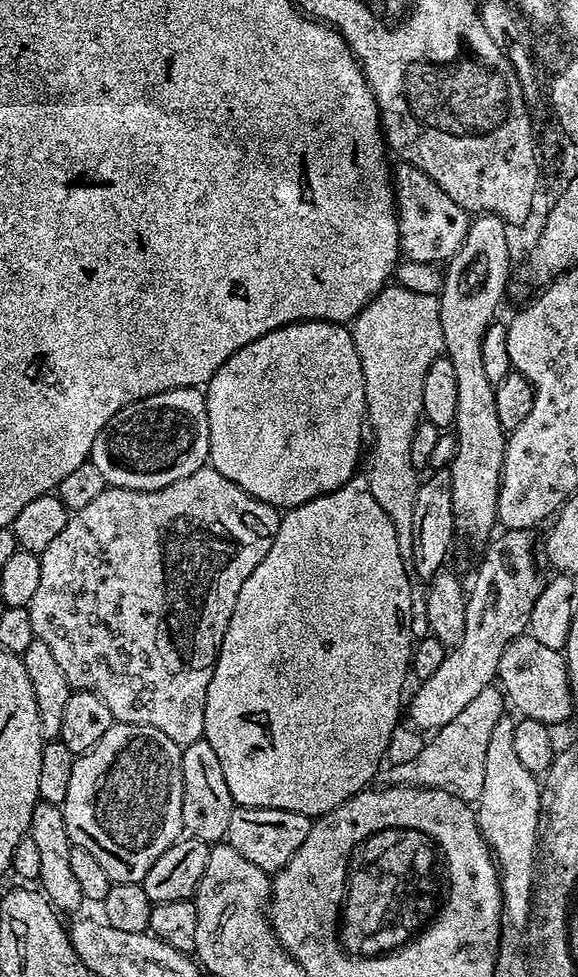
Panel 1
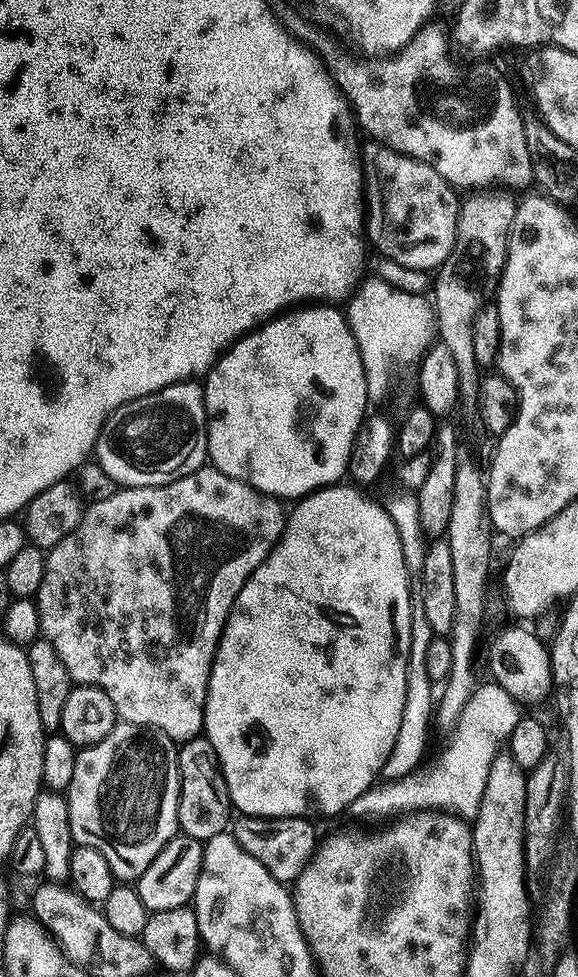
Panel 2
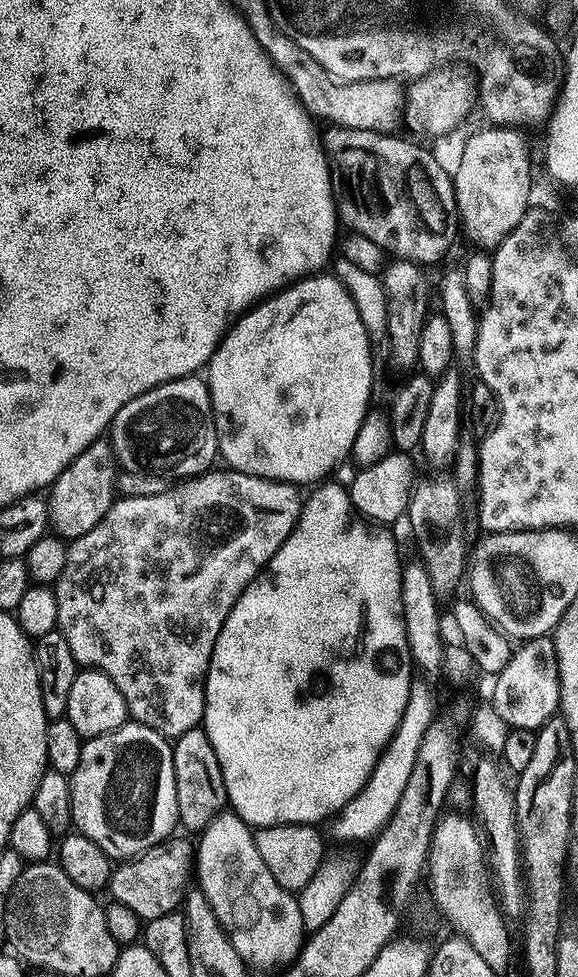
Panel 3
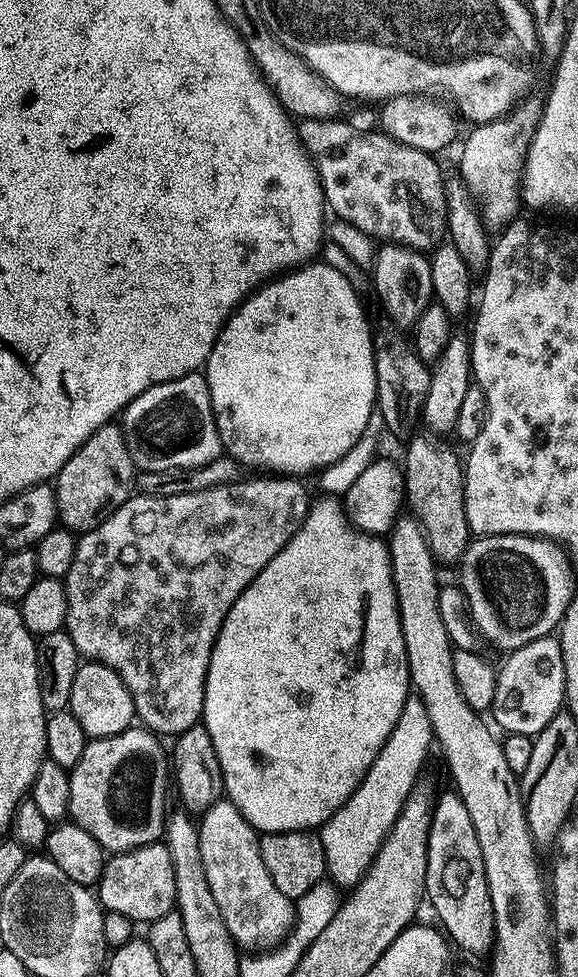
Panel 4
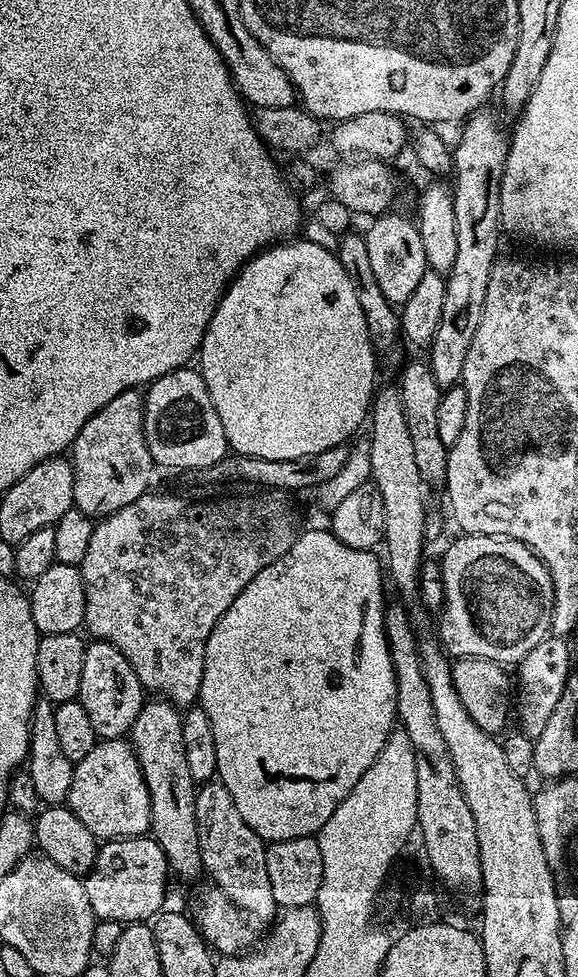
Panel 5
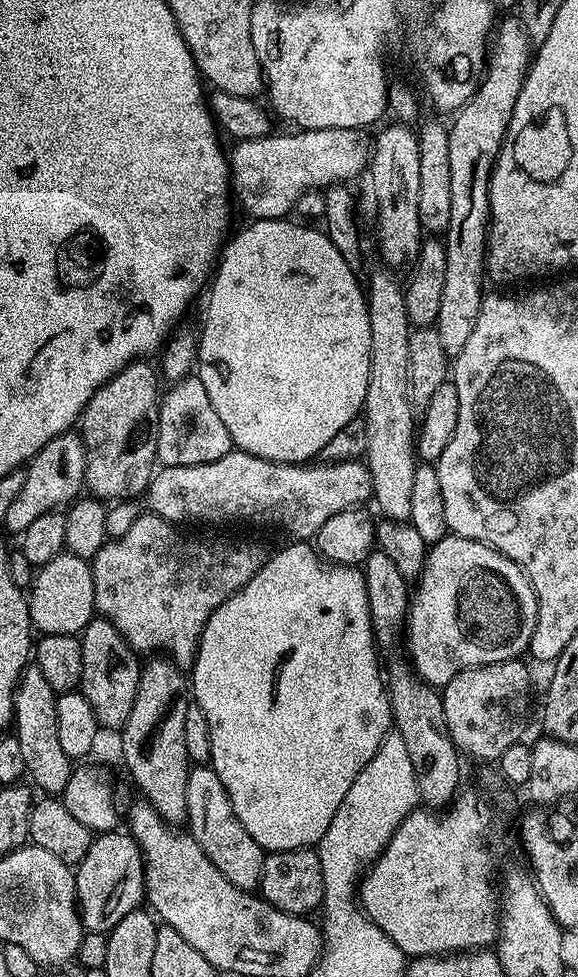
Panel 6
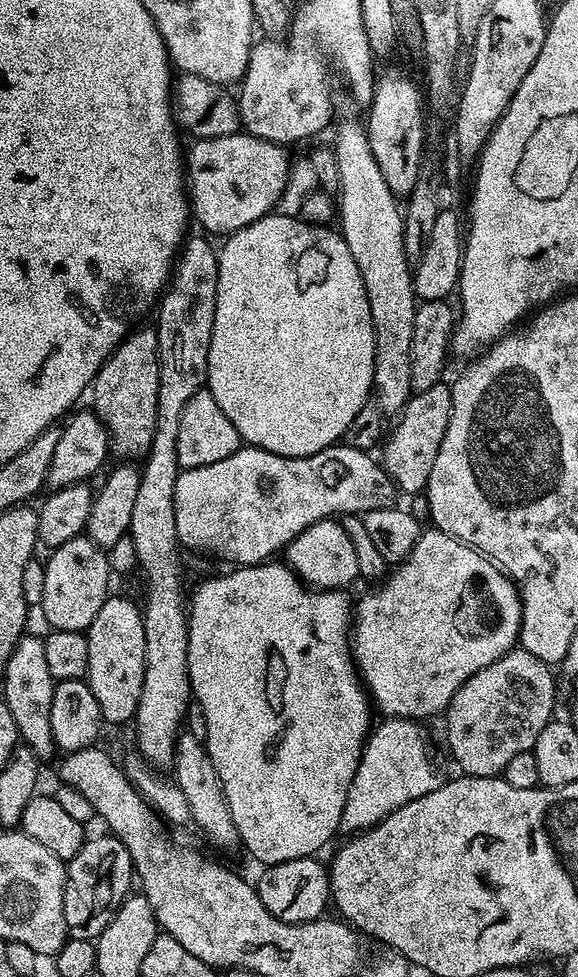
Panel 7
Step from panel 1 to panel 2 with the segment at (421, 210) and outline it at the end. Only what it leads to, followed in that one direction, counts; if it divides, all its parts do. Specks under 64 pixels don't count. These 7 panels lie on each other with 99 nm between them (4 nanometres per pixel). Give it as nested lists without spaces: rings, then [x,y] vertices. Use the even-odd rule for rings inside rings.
[[[376,146],[373,149],[373,152],[362,160],[365,181],[370,182],[366,192],[366,236],[371,247],[373,244],[379,255],[393,259],[404,267],[422,272],[439,269],[440,265],[446,262],[456,241],[460,213],[457,189],[445,182],[442,174],[438,174],[438,170],[434,170],[426,162],[410,158],[393,148]]]

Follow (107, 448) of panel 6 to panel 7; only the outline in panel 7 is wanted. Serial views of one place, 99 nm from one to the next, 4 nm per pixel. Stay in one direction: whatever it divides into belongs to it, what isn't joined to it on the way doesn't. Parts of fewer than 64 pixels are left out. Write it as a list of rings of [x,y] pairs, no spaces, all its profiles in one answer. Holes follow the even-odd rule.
[[[137,327],[125,336],[112,351],[112,356],[100,368],[90,385],[91,407],[100,421],[108,427],[110,448],[120,458],[147,456],[158,414],[158,382],[160,381],[160,352],[155,327]]]

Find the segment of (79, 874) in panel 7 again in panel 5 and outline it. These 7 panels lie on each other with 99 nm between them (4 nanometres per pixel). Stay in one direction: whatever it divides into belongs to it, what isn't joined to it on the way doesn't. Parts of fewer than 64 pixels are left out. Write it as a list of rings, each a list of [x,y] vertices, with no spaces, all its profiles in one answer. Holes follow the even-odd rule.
[[[145,834],[101,843],[96,849],[94,866],[83,881],[86,898],[90,898],[97,920],[116,920],[127,926],[151,921],[165,907],[168,876],[168,859],[162,846],[158,846],[151,835]]]

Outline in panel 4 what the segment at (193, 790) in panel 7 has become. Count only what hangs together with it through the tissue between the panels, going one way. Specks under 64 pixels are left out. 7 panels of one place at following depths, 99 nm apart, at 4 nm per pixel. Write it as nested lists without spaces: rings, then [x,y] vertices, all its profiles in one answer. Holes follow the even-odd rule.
[[[227,798],[214,801],[199,817],[198,827],[206,882],[210,882],[214,902],[218,902],[218,910],[222,910],[226,930],[230,930],[237,945],[244,950],[272,949],[281,944],[296,921],[296,906],[274,886],[274,878],[270,878],[270,870],[266,870],[266,862],[262,862],[256,829],[249,826]]]

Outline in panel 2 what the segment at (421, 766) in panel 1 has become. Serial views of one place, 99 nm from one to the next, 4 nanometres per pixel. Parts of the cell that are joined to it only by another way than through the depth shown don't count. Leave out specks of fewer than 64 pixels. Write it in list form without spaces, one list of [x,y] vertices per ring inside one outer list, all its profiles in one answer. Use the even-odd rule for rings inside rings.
[[[493,680],[483,681],[471,695],[453,728],[446,750],[429,775],[412,773],[400,780],[373,785],[354,800],[351,809],[373,814],[375,810],[392,808],[398,812],[398,808],[404,808],[404,816],[420,811],[442,811],[468,822],[474,820],[480,795],[485,790],[489,766],[493,764],[496,753],[494,738],[502,740],[513,732],[514,726],[522,719],[519,710],[519,703],[502,686]]]

